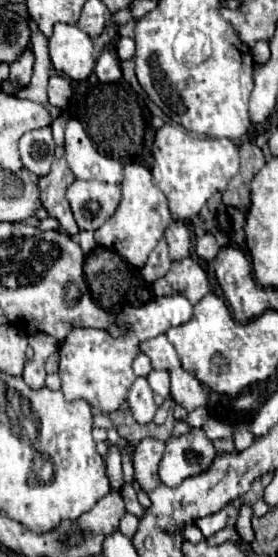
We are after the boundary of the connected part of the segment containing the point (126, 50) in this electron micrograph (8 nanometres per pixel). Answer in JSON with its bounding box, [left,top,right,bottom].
[117,38,135,60]

